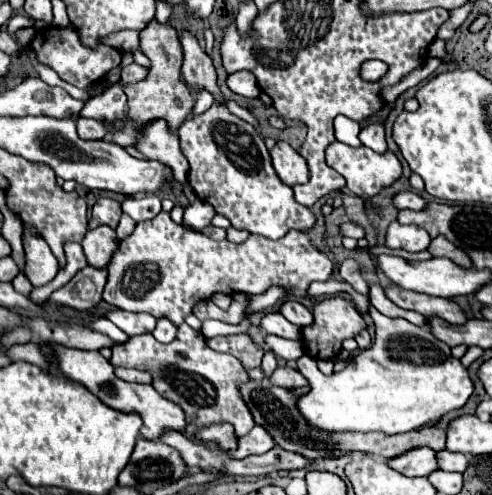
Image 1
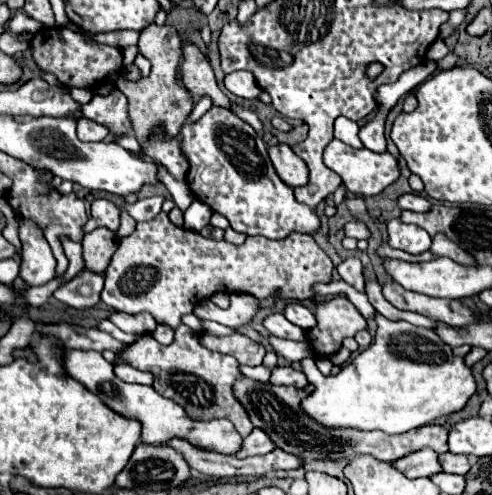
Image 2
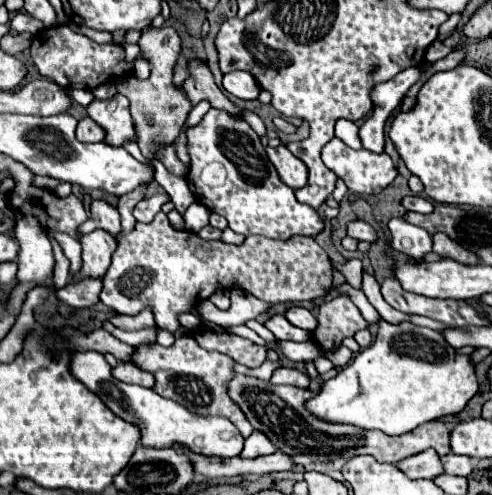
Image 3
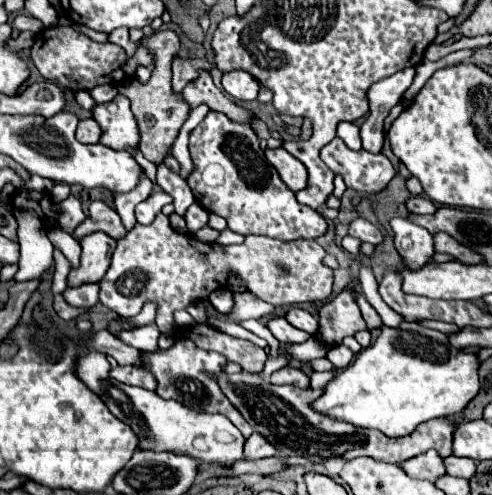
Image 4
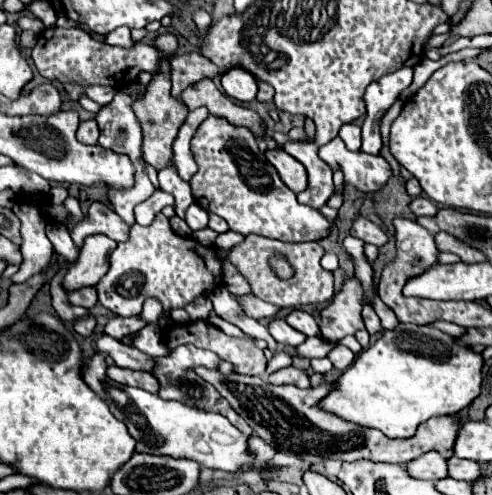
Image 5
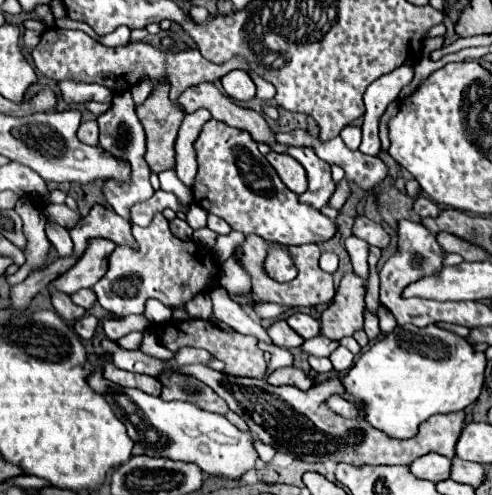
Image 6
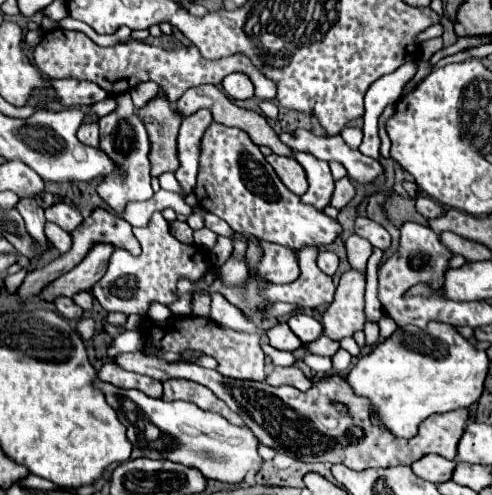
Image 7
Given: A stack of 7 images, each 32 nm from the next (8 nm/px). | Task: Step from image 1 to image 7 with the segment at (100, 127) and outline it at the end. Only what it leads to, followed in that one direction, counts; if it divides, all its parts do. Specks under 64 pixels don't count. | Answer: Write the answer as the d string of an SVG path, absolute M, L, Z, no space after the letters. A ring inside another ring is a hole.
M82 124L78 130L78 140L86 146L96 148L100 138L98 138L98 124Z

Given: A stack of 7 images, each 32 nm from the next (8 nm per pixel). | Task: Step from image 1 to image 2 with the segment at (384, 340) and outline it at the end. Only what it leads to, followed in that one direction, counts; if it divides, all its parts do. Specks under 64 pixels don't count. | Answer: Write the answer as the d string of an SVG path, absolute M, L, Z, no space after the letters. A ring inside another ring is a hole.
M376 314L376 338L366 350L358 352L336 376L322 376L312 358L302 360L302 372L314 384L314 392L302 400L304 412L328 428L356 428L356 430L382 430L386 434L404 434L408 430L430 424L440 416L448 416L466 406L468 398L476 392L476 380L470 366L462 356L454 356L452 348L440 340L430 328L418 328L408 322L392 322Z

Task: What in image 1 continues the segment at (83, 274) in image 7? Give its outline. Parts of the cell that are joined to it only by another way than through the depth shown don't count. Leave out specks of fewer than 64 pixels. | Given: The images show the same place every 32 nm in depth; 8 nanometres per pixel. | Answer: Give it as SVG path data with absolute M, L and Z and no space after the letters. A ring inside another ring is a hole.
M98 226L90 232L86 232L86 236L82 240L82 248L84 248L84 256L88 260L88 266L106 268L106 264L110 262L112 254L118 248L116 232L108 226Z

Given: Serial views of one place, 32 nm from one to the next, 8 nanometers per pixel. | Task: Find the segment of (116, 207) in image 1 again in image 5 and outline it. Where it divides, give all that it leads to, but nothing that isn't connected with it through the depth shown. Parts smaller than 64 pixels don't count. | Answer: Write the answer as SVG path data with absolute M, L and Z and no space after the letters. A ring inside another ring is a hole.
M94 202L90 206L88 216L70 230L70 236L76 244L76 248L80 250L86 236L104 234L104 236L110 236L114 242L124 242L124 240L128 240L128 232L130 232L130 226L124 224L124 220L120 220L120 216L116 216L116 212L112 208L108 208L100 202Z

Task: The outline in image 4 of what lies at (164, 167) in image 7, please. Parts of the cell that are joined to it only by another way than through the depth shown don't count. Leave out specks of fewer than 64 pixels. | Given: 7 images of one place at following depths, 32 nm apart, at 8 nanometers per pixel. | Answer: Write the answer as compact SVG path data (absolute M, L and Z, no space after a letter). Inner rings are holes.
M162 30L162 32L154 32L152 36L146 36L142 40L142 44L154 52L152 78L146 84L138 82L136 78L128 80L118 86L118 92L128 96L132 102L132 112L134 112L138 126L140 126L140 152L144 154L146 160L160 166L160 164L164 164L164 156L168 156L168 152L170 152L172 142L176 140L180 126L186 122L190 106L184 102L184 98L180 94L172 92L172 84L170 84L170 78L172 78L170 66L172 66L172 60L176 58L176 52L180 48L178 36L172 30Z

